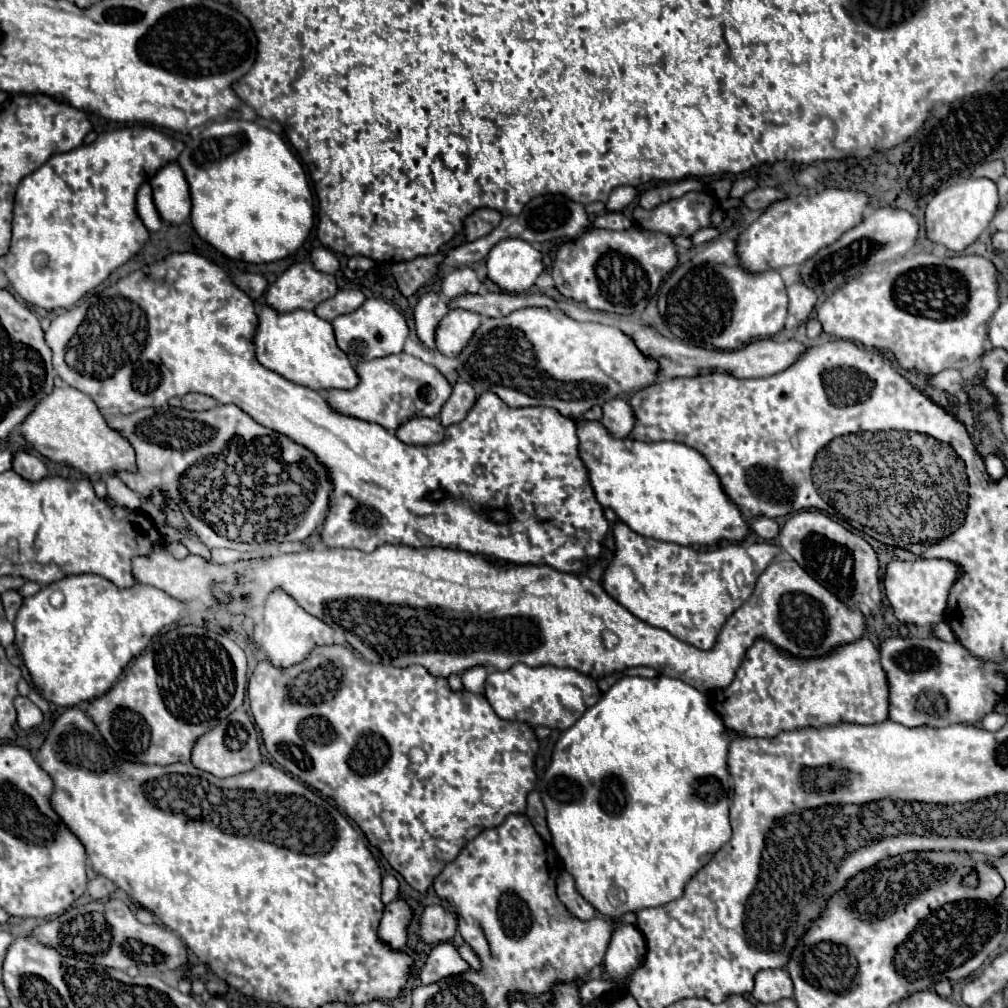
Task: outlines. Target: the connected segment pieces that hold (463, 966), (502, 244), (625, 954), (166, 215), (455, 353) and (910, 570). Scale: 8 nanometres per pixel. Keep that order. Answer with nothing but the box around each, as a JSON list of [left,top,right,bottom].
[[416,942,472,984],[486,238,544,294],[604,924,646,980],[150,162,190,224],[436,310,482,358],[884,560,958,626]]

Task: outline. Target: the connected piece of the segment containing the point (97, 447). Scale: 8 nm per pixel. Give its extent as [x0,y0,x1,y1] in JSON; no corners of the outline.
[22,386,136,476]

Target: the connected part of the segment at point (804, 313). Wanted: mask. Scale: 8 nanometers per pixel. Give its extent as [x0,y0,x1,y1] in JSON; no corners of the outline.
[788,282,816,322]

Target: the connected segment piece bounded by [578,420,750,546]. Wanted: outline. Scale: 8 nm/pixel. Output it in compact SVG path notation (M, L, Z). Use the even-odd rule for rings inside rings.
M578 420L578 438L580 438L580 458L590 470L590 482L598 502L602 506L612 508L618 514L618 518L640 536L680 546L714 546L722 540L742 542L748 538L750 524L740 514L738 506L728 498L716 472L698 450L680 442L646 444L630 438L612 440L608 430L600 422L588 420Z

